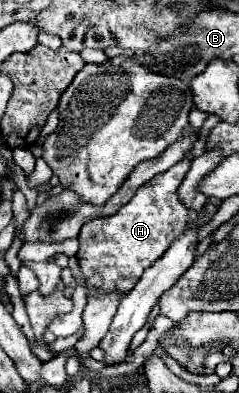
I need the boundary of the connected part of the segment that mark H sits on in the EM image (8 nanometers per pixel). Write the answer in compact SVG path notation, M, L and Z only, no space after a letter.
M184 159L176 163L172 169L150 179L150 183L144 183L132 197L132 201L120 207L118 213L110 217L90 219L84 225L78 237L80 249L76 257L88 287L128 293L142 277L142 273L168 251L170 243L174 243L174 239L178 239L182 231L186 231L204 215L204 209L190 211L182 201L178 201L178 187L188 169L190 161Z

